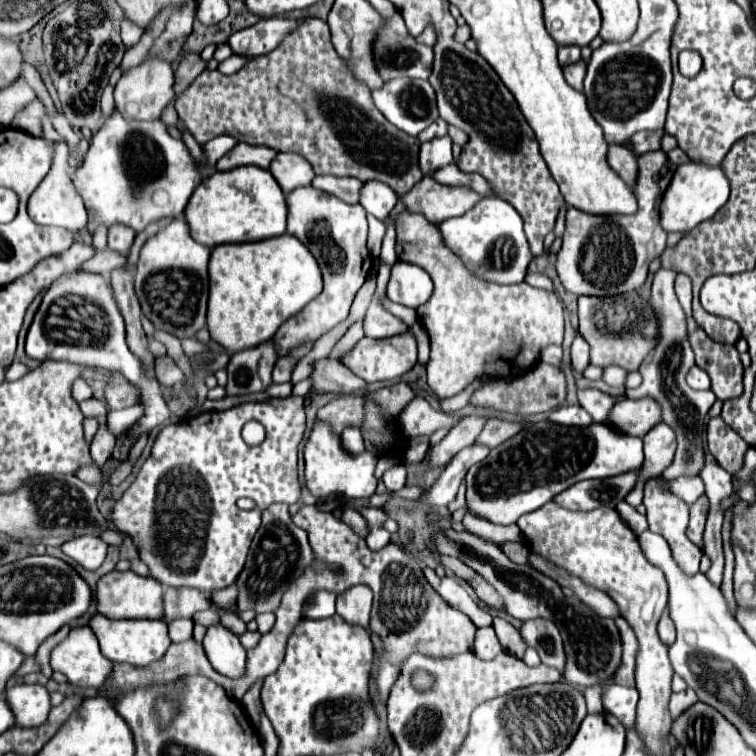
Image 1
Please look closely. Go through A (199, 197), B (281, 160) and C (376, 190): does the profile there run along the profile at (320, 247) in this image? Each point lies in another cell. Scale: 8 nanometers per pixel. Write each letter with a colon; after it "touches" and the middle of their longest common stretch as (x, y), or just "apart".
A: touches (287, 213)
B: touches (298, 187)
C: touches (362, 207)

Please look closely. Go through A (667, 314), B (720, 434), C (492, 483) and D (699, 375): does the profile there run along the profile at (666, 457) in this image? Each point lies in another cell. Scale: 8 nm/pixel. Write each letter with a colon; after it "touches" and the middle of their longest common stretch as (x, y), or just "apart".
A: touches (676, 445)
B: apart
C: touches (643, 453)
D: apart

